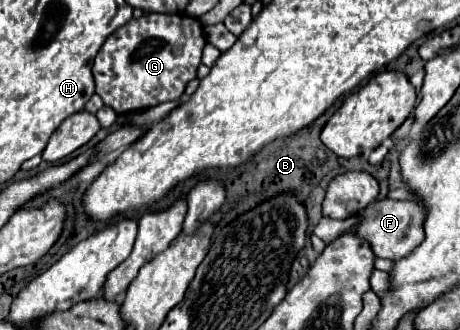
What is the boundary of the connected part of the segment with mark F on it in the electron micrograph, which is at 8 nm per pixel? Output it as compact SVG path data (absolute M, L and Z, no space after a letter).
M376 201L376 207L362 211L362 223L356 229L364 239L370 241L376 257L402 259L410 255L424 241L424 205L420 201Z

